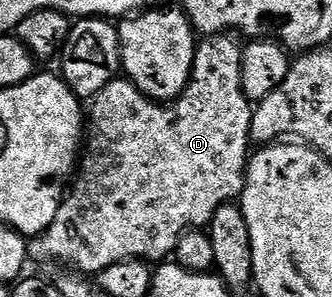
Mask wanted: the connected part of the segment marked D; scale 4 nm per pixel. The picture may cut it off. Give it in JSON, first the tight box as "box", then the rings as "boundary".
{"box":[37,33,254,276],"boundary":[[[229,33],[203,37],[197,43],[194,51],[194,72],[190,76],[190,82],[186,85],[184,93],[174,99],[172,104],[155,102],[144,92],[140,92],[140,88],[136,88],[136,84],[132,84],[125,76],[115,78],[99,94],[94,95],[92,99],[94,107],[91,110],[89,107],[88,110],[88,133],[84,138],[84,153],[81,155],[76,177],[73,179],[68,193],[63,197],[61,208],[56,212],[56,220],[52,220],[50,227],[37,239],[40,257],[51,258],[54,262],[62,262],[58,264],[66,268],[73,268],[87,276],[97,276],[102,273],[104,268],[112,268],[112,264],[120,264],[133,258],[158,264],[169,259],[177,251],[180,240],[185,236],[187,230],[209,227],[211,220],[214,219],[216,212],[222,205],[228,205],[241,199],[242,190],[246,187],[248,155],[252,150],[250,129],[252,128],[254,106],[242,87],[242,51],[244,46],[241,41],[238,43],[237,40],[239,41],[237,37],[231,36]]]}

